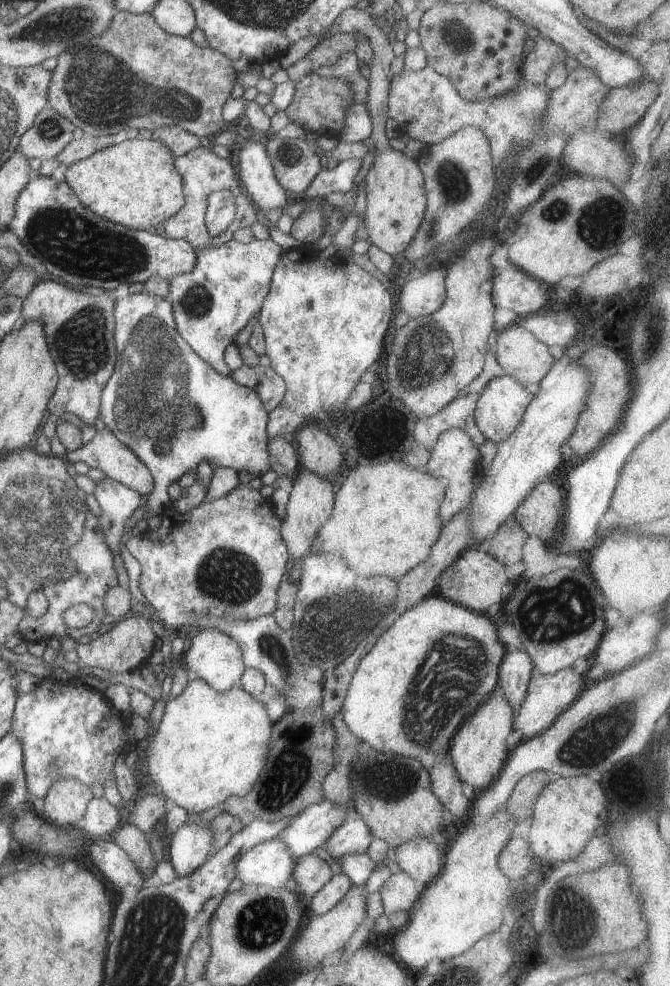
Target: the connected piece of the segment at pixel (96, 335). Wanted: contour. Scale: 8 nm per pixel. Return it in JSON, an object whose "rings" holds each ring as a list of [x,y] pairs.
{"rings":[[[46,275],[23,299],[22,318],[17,322],[17,327],[32,320],[42,322],[49,352],[58,372],[58,384],[47,406],[53,418],[71,413],[78,416],[84,425],[93,426],[100,416],[101,392],[118,360],[112,338],[115,301],[108,294],[96,296],[84,293],[80,288],[68,286]]]}

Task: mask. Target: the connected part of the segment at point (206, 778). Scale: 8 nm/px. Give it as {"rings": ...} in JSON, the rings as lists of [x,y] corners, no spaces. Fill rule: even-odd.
{"rings":[[[191,679],[180,696],[167,699],[164,716],[158,722],[147,747],[140,752],[138,776],[154,784],[156,792],[164,794],[171,805],[178,805],[188,813],[200,814],[210,808],[222,807],[226,798],[244,798],[264,770],[270,750],[272,720],[265,707],[265,699],[248,694],[240,685],[224,692],[214,690],[202,679]]]}

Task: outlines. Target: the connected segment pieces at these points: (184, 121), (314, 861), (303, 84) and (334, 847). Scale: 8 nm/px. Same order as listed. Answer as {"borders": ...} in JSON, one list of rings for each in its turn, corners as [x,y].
{"borders":[[[[118,11],[112,22],[110,28],[106,32],[102,32],[98,38],[92,38],[84,45],[74,46],[72,50],[68,50],[66,54],[59,54],[57,56],[57,66],[52,73],[52,80],[48,87],[47,94],[47,107],[54,109],[58,114],[61,114],[66,120],[69,120],[75,127],[78,126],[82,132],[86,135],[93,136],[94,138],[102,138],[102,136],[112,136],[124,130],[124,128],[138,128],[138,130],[150,130],[155,131],[160,124],[168,124],[168,126],[178,125],[180,128],[191,132],[198,136],[198,138],[213,139],[224,128],[228,128],[228,124],[225,122],[222,114],[222,106],[226,99],[231,96],[232,86],[236,80],[235,70],[232,68],[232,61],[226,56],[222,56],[220,52],[213,48],[202,48],[198,44],[194,44],[190,38],[178,38],[178,36],[172,36],[165,30],[162,30],[161,26],[158,26],[156,20],[151,13],[131,13]]],[[[310,853],[295,860],[294,880],[301,897],[312,898],[332,877],[328,861]]],[[[313,72],[295,83],[294,100],[286,108],[289,120],[298,121],[305,130],[319,135],[334,137],[342,128],[346,118],[346,110],[352,104],[354,92],[347,80],[342,78],[320,78]]],[[[354,819],[334,830],[325,842],[325,848],[331,857],[342,858],[348,854],[366,853],[373,838],[363,819]]]]}

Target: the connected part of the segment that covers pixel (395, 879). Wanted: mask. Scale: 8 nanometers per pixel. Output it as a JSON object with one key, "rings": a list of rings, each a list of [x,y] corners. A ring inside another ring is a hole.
{"rings":[[[396,872],[384,882],[380,890],[384,914],[390,915],[400,910],[410,912],[418,902],[422,888],[406,872]]]}

